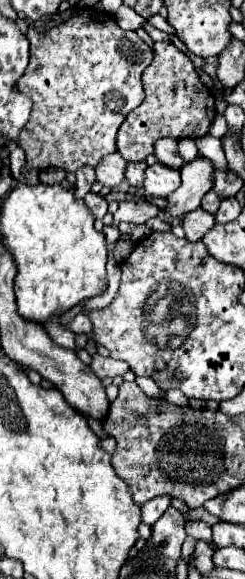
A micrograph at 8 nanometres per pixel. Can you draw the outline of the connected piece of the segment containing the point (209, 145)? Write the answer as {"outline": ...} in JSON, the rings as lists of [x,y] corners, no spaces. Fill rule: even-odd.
{"outline":[[[206,134],[206,136],[202,136],[202,138],[196,138],[196,146],[198,146],[198,152],[200,152],[202,156],[210,158],[216,168],[228,170],[226,156],[224,156],[222,146],[220,146],[220,138],[214,138],[214,136]]]}

